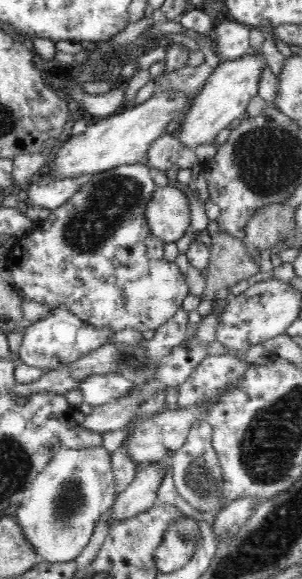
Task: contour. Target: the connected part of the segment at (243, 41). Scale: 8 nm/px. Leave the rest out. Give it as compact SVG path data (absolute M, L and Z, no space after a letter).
M237 21L223 22L214 27L213 38L221 62L239 59L249 51L250 26Z

